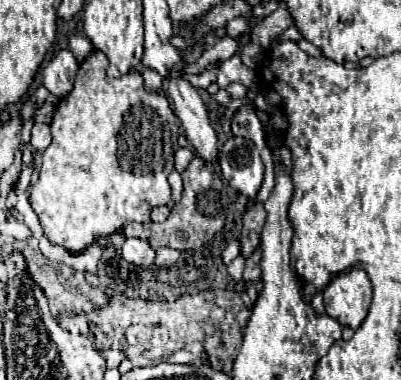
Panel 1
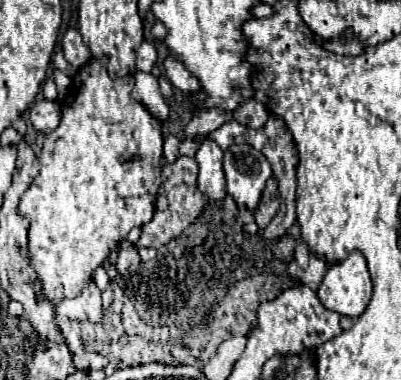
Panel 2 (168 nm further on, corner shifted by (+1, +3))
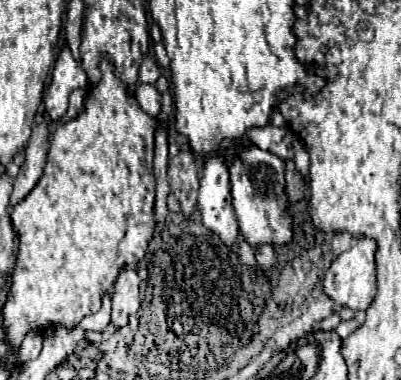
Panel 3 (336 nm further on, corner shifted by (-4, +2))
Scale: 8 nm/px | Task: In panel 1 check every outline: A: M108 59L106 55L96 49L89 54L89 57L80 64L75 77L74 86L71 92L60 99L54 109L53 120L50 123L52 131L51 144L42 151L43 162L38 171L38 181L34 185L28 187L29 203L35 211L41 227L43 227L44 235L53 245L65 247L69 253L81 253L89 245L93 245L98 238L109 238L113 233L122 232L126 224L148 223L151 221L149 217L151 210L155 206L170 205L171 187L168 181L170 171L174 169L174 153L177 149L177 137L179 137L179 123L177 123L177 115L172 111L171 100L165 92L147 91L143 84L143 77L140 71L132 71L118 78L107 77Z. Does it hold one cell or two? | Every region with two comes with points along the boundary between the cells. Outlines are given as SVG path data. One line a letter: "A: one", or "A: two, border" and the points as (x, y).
A: one

